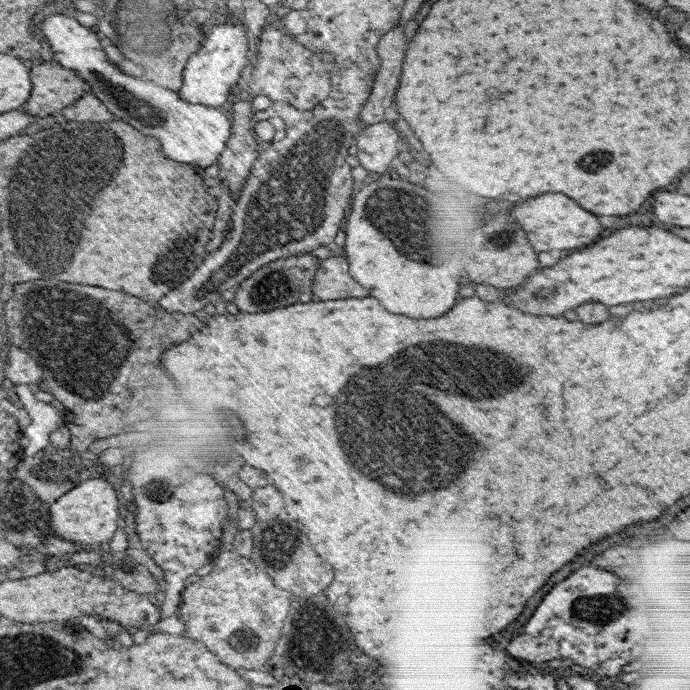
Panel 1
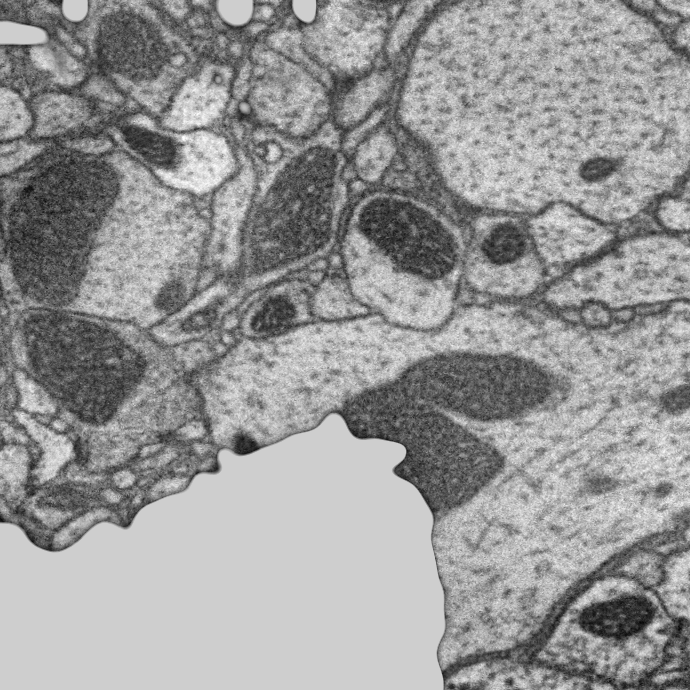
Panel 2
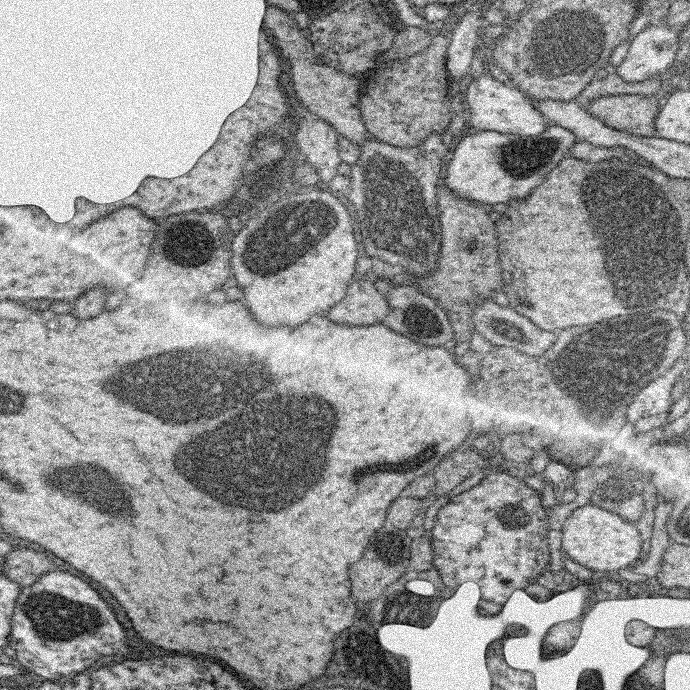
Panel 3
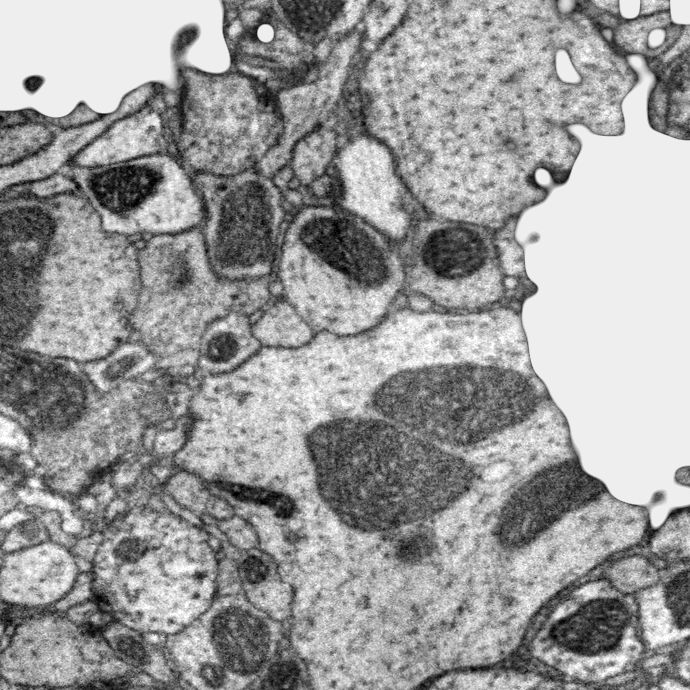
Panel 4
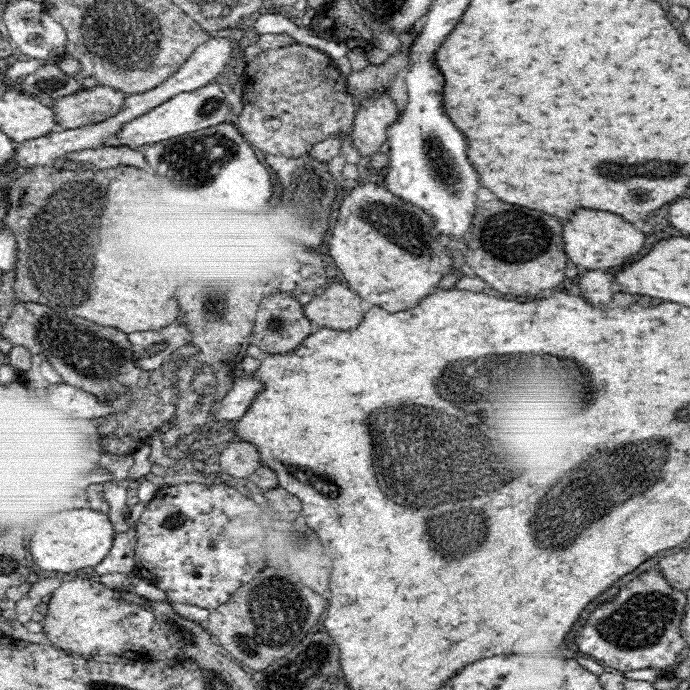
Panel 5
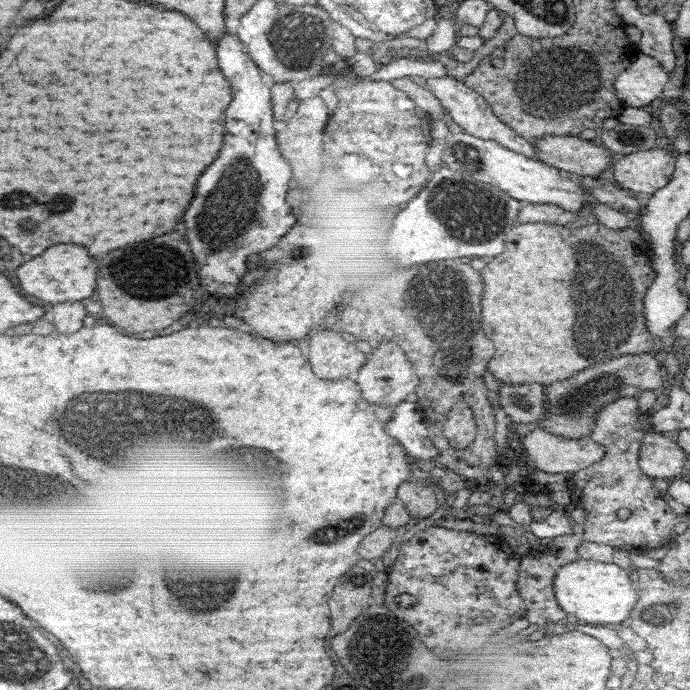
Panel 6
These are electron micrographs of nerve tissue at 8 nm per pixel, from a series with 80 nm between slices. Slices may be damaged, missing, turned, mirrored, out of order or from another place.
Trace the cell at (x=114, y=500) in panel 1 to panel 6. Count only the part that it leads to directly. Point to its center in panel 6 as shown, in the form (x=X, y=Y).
(x=598, y=591)

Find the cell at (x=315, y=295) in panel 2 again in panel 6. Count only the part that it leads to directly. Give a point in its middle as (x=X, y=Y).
(x=331, y=358)

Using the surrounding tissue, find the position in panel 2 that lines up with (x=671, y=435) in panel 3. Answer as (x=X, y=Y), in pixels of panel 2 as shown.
(x=23, y=432)

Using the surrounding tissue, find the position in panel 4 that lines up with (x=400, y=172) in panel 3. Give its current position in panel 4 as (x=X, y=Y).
(x=236, y=194)

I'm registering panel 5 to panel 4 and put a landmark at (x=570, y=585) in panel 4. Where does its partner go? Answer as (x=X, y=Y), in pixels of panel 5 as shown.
(x=610, y=577)

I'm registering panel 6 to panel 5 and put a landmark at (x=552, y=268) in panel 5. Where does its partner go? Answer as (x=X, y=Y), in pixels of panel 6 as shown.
(x=116, y=304)

